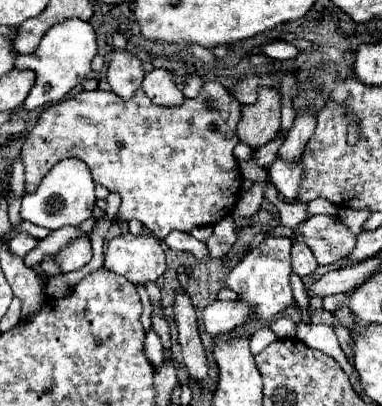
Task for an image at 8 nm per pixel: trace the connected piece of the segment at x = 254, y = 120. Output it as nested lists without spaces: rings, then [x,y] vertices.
[[[260,87],[258,99],[242,107],[238,137],[242,143],[258,149],[280,131],[280,93],[274,87]]]

